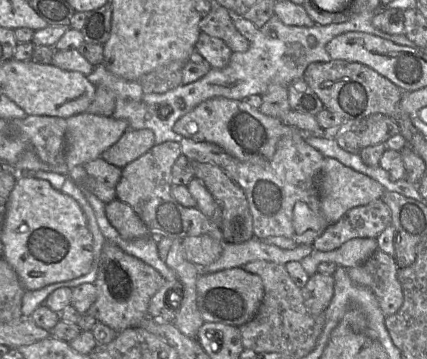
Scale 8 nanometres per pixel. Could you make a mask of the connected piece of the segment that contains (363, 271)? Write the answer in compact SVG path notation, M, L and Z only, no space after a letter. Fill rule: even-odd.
M377 250L362 265L347 268L350 278L356 284L374 293L386 317L397 313L403 305L399 269L394 257L381 250Z

